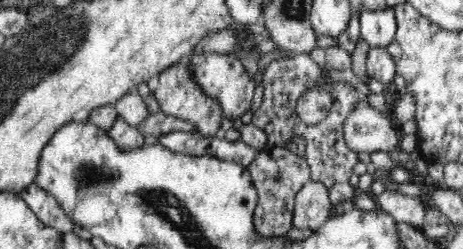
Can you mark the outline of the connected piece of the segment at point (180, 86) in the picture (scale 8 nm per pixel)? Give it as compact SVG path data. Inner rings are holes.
M188 58L177 65L170 66L156 76L152 93L159 103L160 111L194 123L194 130L204 136L214 137L221 134L220 124L222 124L223 119L221 103L202 90L201 85L197 82L196 72L193 71Z

